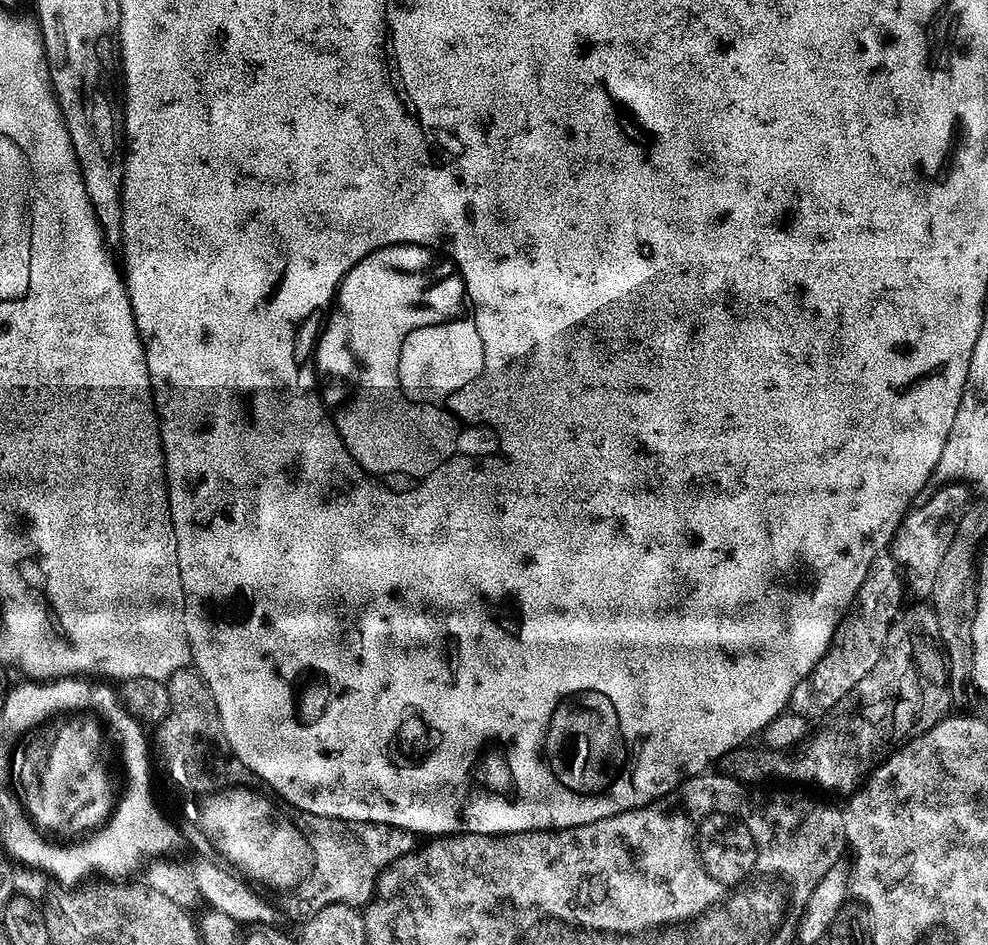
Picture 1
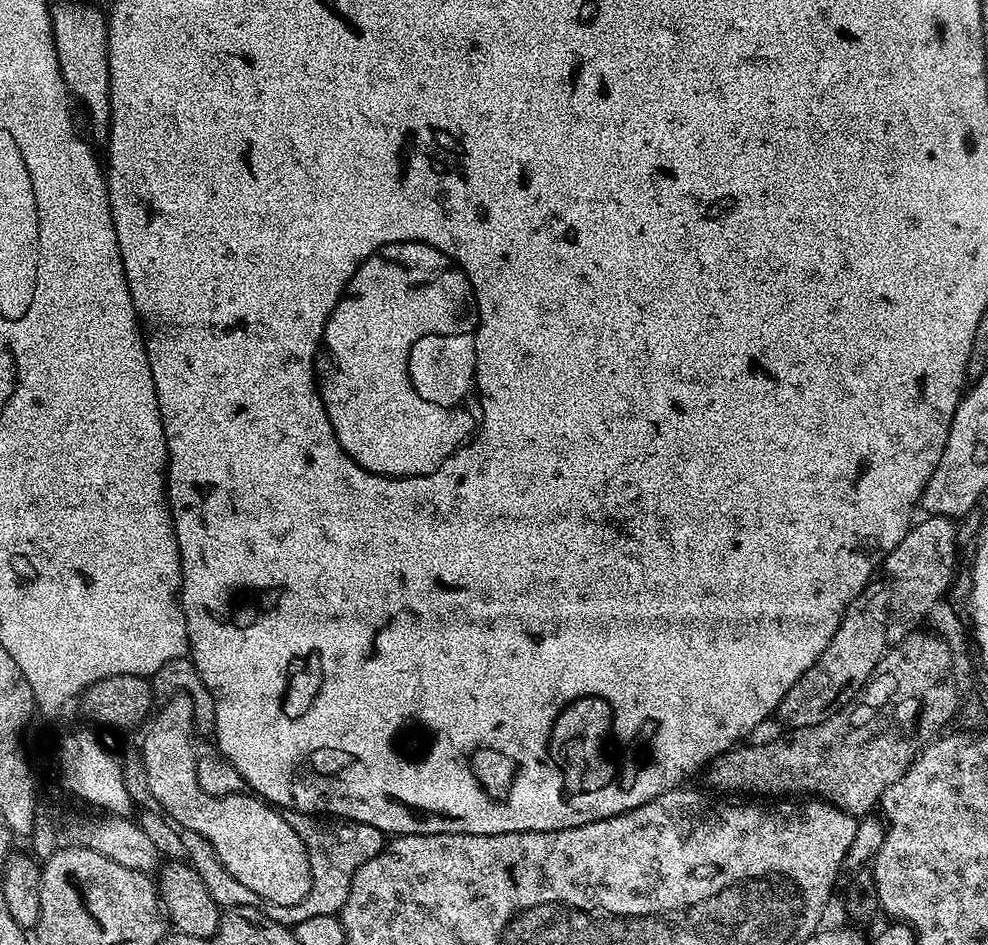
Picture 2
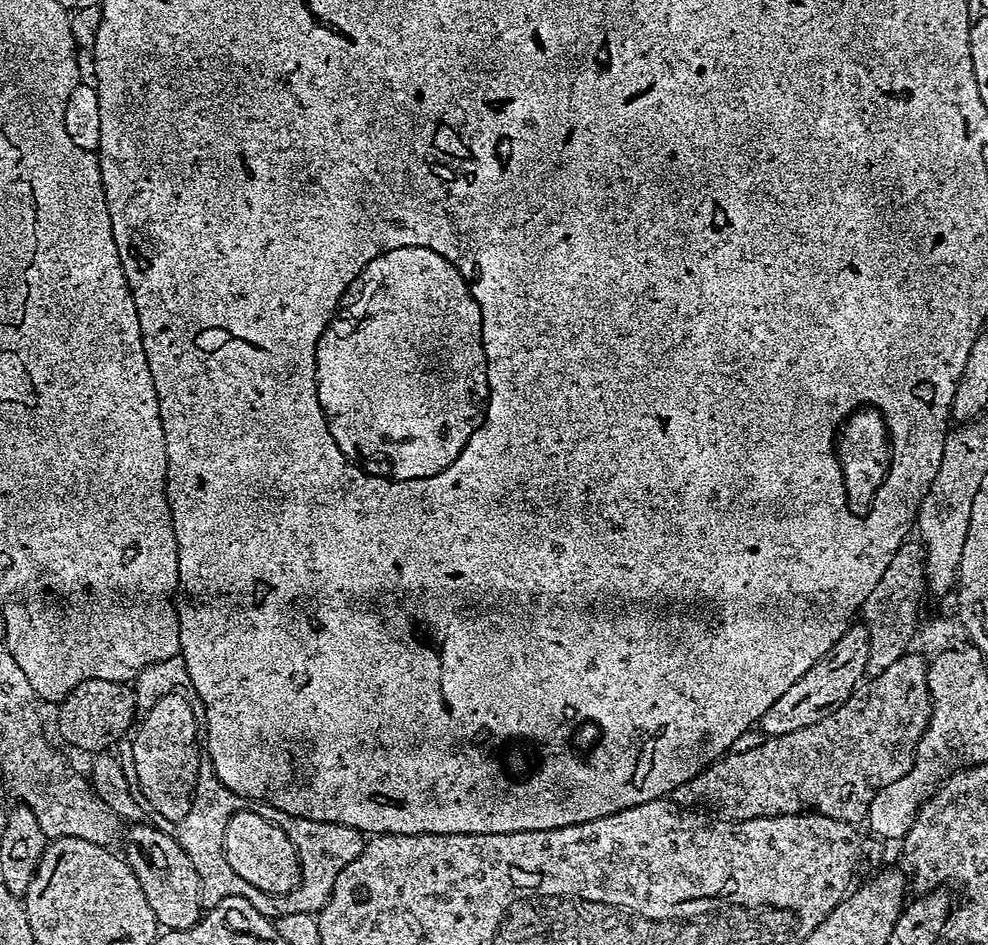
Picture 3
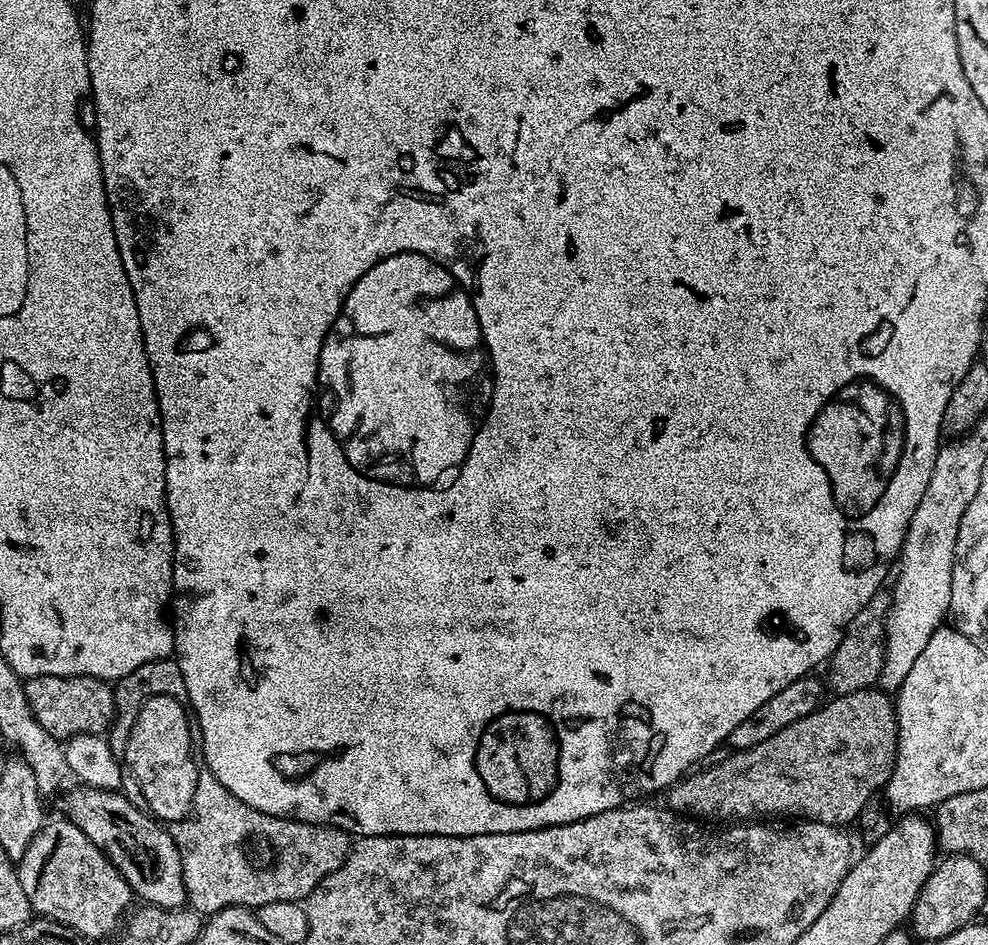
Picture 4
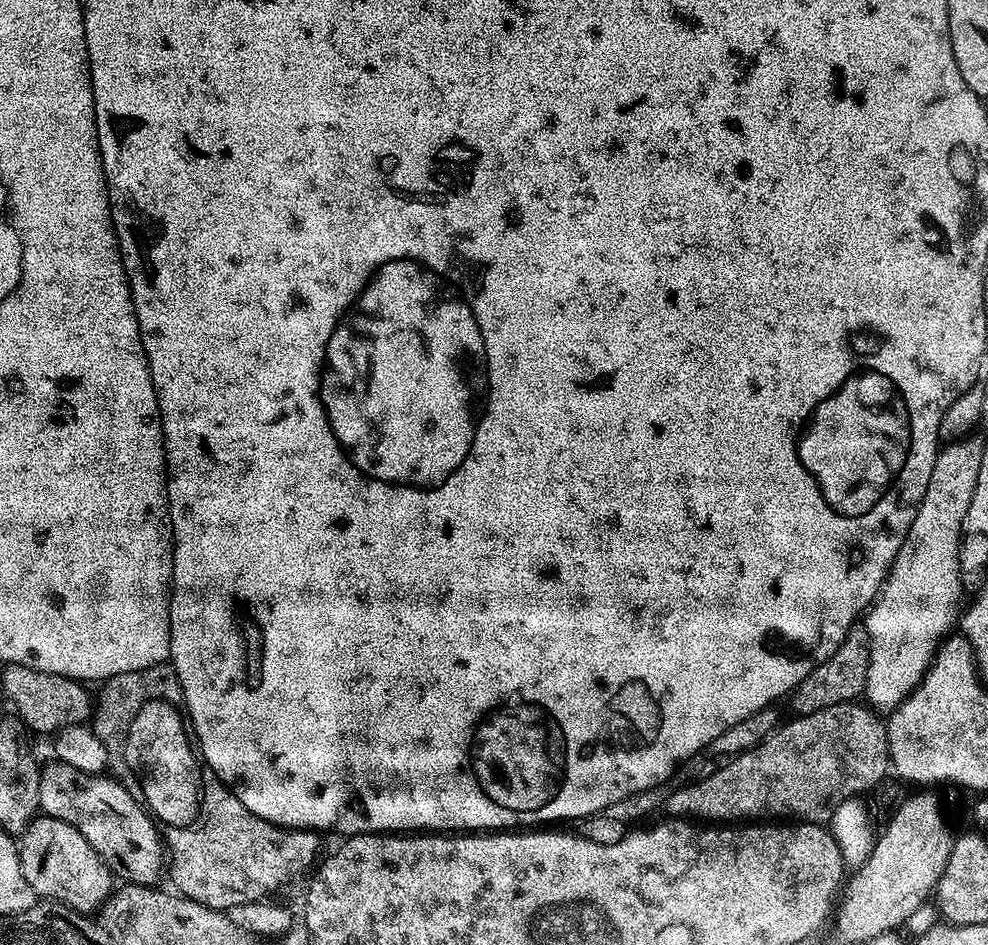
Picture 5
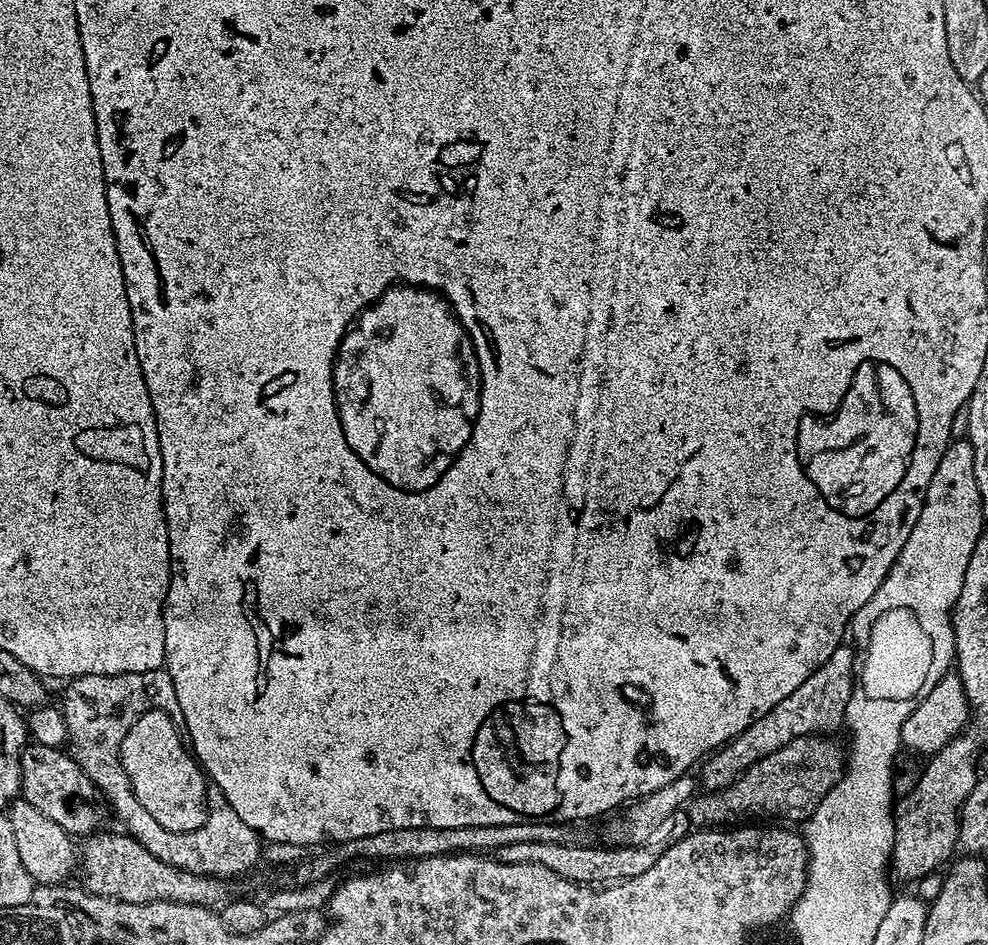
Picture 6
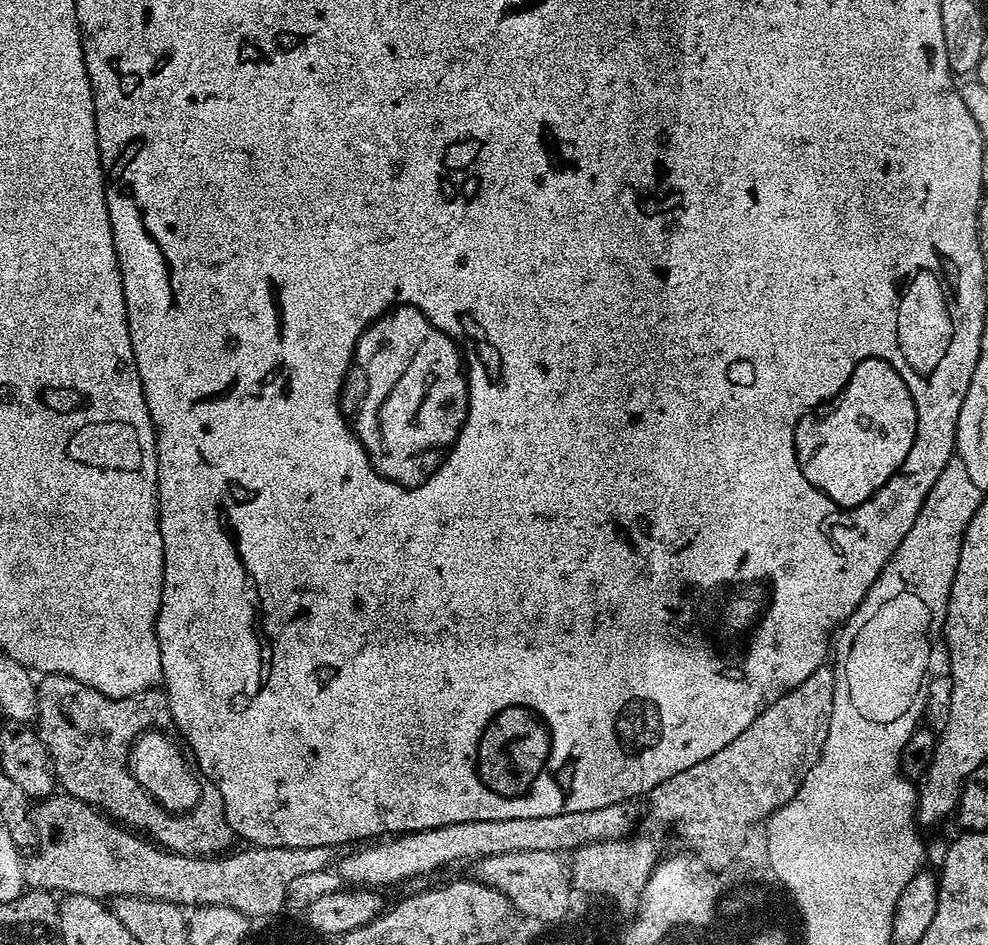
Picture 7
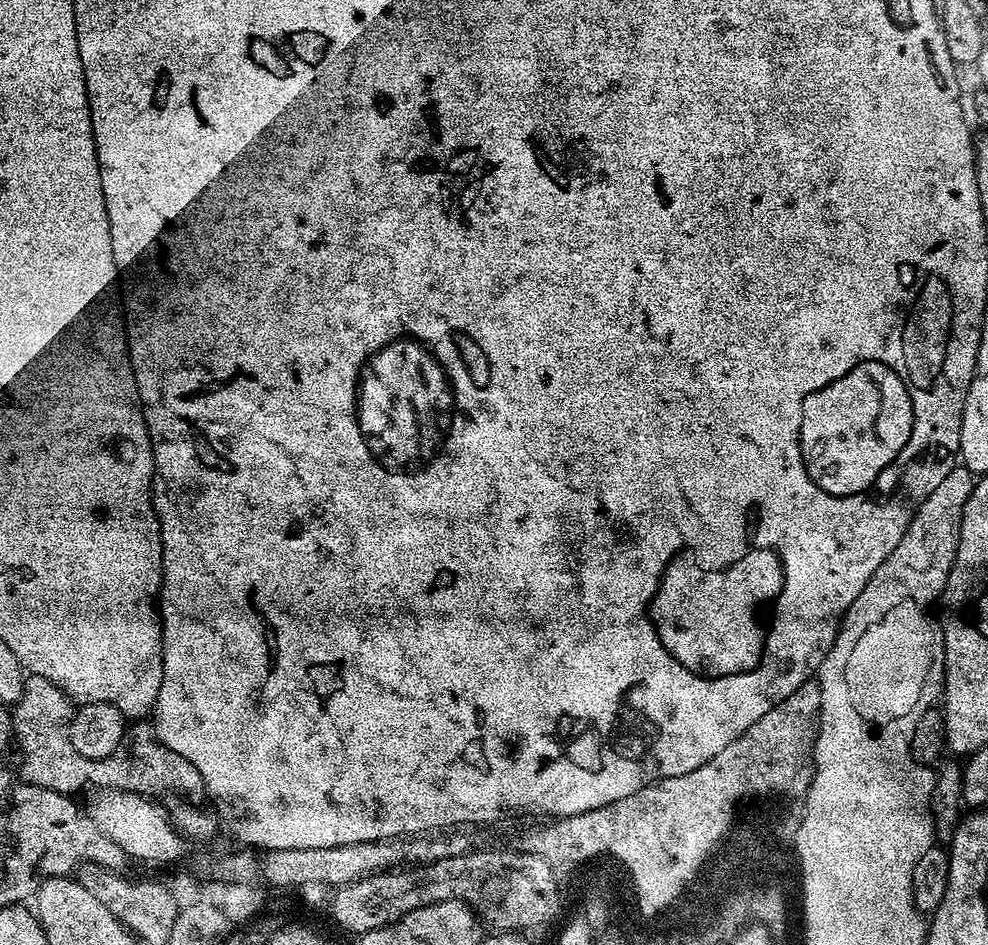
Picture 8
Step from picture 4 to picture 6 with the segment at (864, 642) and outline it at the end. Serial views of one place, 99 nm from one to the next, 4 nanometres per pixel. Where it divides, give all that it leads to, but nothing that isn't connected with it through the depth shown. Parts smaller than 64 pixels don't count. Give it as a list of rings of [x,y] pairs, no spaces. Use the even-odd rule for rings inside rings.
[[[841,646],[798,686],[798,690],[793,690],[791,694],[786,694],[778,706],[774,706],[762,718],[758,718],[742,734],[738,734],[728,741],[723,748],[719,749],[705,763],[704,778],[702,784],[705,789],[719,790],[725,788],[727,784],[735,782],[739,776],[746,771],[754,762],[766,758],[766,754],[772,754],[799,736],[810,736],[813,734],[829,734],[836,727],[844,724],[844,714],[850,698],[854,695],[854,673],[858,668],[858,656],[851,652],[847,646]]]

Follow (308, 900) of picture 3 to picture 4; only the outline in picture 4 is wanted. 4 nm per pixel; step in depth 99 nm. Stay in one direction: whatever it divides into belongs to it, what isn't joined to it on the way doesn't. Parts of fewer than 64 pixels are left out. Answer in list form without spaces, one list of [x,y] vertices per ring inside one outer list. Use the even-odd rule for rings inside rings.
[[[213,783],[211,787],[212,809],[201,820],[192,820],[193,818],[181,820],[178,826],[173,827],[170,832],[177,850],[180,851],[184,894],[187,907],[191,911],[210,917],[224,908],[255,910],[266,906],[266,902],[307,901],[310,893],[327,876],[334,874],[334,870],[338,870],[338,866],[342,866],[342,862],[348,856],[350,836],[342,829],[331,828],[328,824],[304,824],[300,820],[287,820],[281,816],[258,812],[250,806],[246,806],[246,802],[231,796],[226,790],[226,786]],[[251,836],[257,836],[258,839],[272,844],[272,852],[276,855],[276,861],[273,862],[272,868],[266,869],[265,872],[259,872],[248,861],[248,856],[244,853],[243,844]]]

